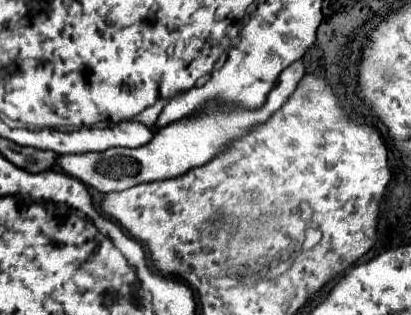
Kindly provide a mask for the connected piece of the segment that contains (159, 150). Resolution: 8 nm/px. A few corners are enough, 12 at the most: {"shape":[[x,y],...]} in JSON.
{"shape":[[290,64],[264,106],[208,102],[142,148],[58,156],[102,194],[180,176],[266,122],[296,90]]}

